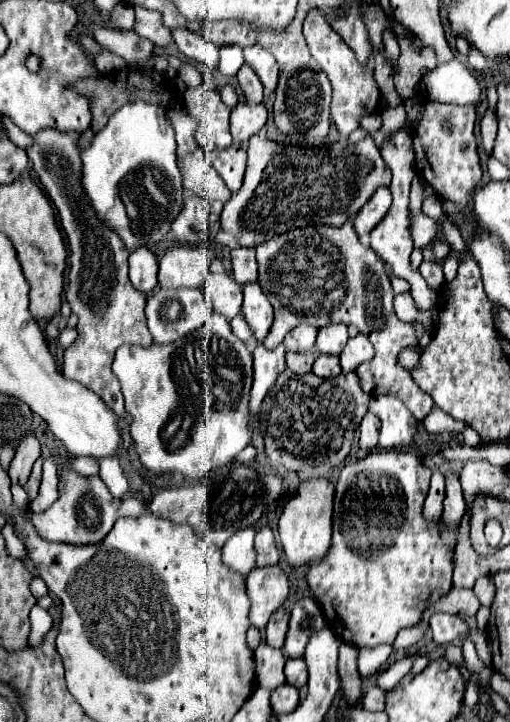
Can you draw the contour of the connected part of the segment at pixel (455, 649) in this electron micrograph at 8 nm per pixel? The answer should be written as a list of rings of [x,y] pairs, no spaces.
[[[450,643],[446,649],[444,649],[444,657],[452,663],[452,665],[460,665],[464,661],[464,655],[462,655],[462,647],[460,645],[454,645]]]

